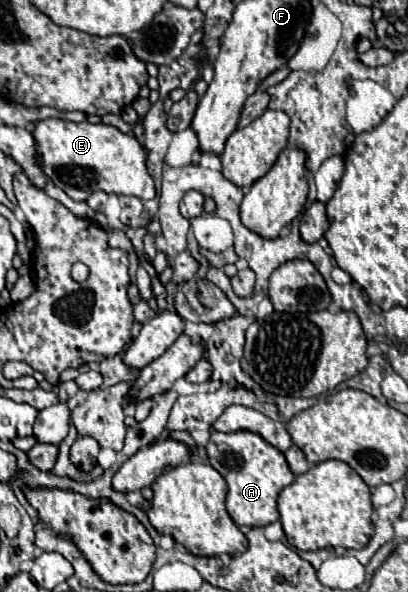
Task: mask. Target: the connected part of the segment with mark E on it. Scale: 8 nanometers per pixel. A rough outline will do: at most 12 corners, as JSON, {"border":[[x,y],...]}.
{"border":[[37,122],[43,174],[73,200],[155,198],[145,150],[109,124]]}

